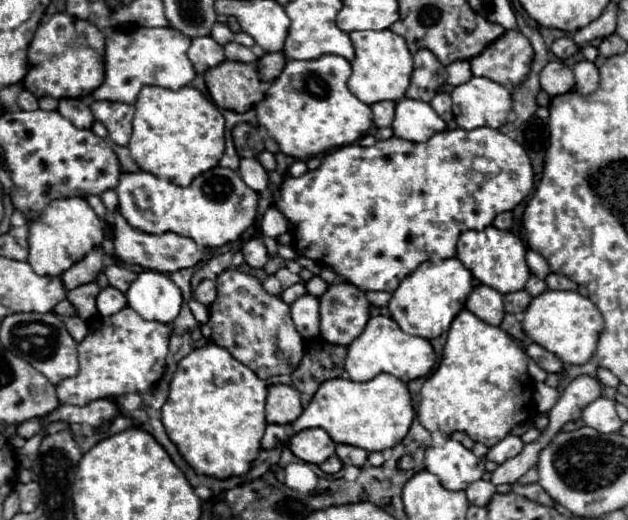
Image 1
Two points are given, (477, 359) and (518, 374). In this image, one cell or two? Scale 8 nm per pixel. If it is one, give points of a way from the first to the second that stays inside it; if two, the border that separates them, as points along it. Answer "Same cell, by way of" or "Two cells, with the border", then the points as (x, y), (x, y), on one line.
Same cell, by way of (505, 364), (510, 372)

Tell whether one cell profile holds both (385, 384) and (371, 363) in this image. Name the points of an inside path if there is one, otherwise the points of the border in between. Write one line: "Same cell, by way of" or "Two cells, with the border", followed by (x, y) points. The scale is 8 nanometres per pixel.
Two cells, with the border (345, 376), (352, 381), (364, 382), (370, 381), (370, 379), (380, 375), (380, 373), (389, 373), (410, 385)

